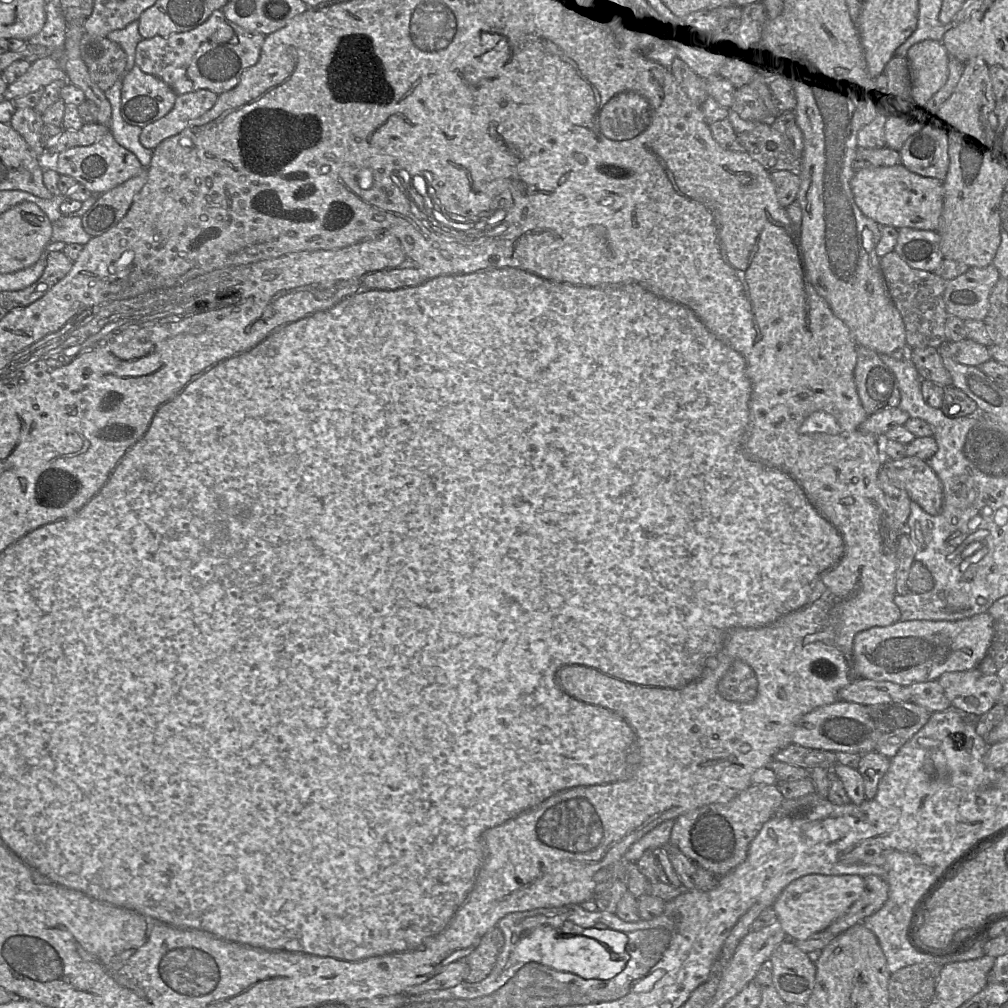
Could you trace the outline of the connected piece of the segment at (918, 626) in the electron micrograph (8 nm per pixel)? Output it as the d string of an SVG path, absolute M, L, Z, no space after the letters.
M987 612L957 621L898 621L886 627L873 627L854 637L852 667L857 678L888 681L901 686L937 680L946 672L974 669L985 657L994 635L991 615Z

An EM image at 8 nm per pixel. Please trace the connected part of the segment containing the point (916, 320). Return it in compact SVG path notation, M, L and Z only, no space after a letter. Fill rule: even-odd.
M892 250L880 258L880 266L889 294L898 309L904 326L906 343L910 349L934 347L945 343L945 322L948 313L943 294L947 281L934 272L914 269Z

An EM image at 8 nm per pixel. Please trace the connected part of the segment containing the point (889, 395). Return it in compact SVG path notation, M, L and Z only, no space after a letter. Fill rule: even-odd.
M858 347L854 381L861 405L868 416L898 408L901 396L897 379L875 351Z

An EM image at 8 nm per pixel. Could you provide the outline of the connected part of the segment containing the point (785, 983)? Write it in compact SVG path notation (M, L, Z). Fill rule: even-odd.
M790 938L773 951L768 965L773 985L786 1004L804 1006L813 991L816 966Z

